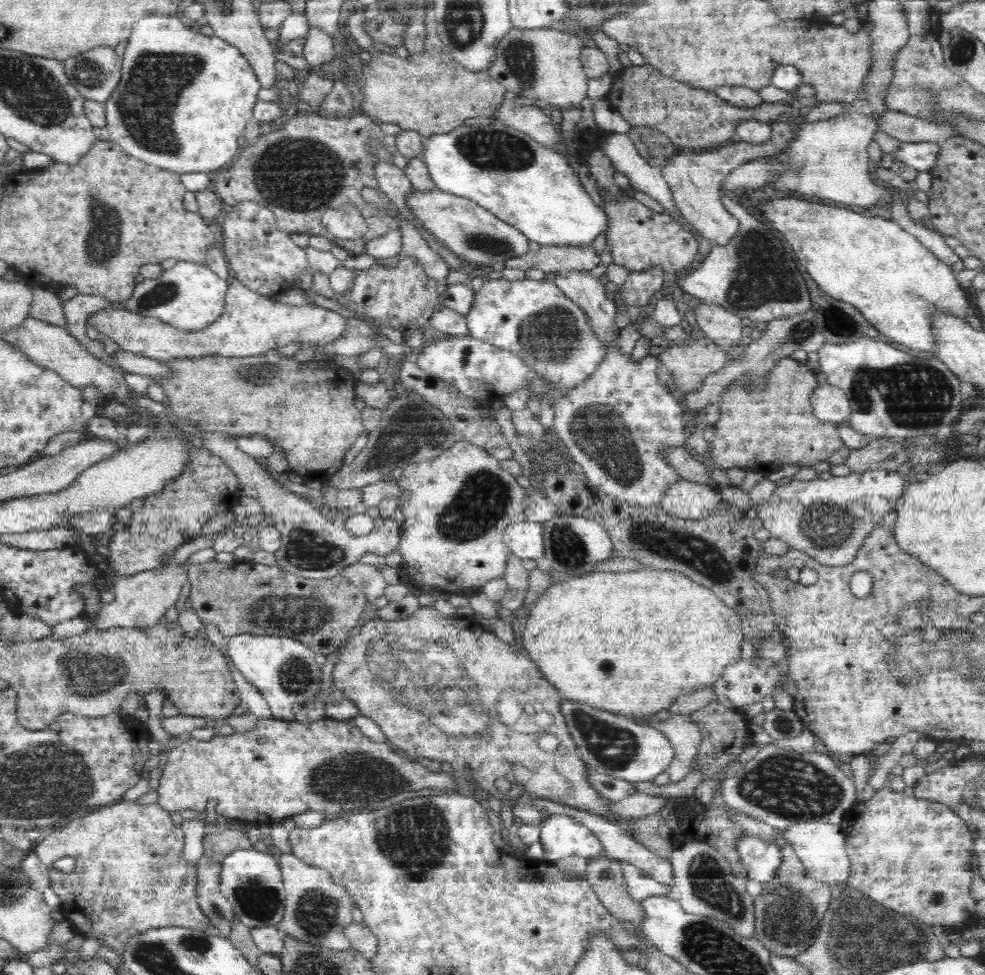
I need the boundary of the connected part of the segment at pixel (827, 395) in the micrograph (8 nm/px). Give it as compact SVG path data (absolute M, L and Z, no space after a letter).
M828 383L814 390L810 402L813 413L832 427L844 425L852 414L846 393L840 387Z

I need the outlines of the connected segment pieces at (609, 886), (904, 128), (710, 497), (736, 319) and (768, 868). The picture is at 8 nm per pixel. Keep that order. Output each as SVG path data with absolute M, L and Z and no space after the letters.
M602 856L592 858L587 864L584 876L612 916L639 925L646 918L646 913L642 903L634 901L628 894L621 863Z
M894 111L882 114L878 130L900 140L901 143L942 142L944 139L958 136L957 129L948 123L938 126L938 123L930 123L928 120Z
M682 479L674 482L673 486L666 490L665 498L659 503L660 506L673 517L684 520L702 520L712 516L713 511L723 502L720 492L704 483L696 483Z
M702 302L695 310L695 319L705 336L729 354L742 340L742 323L739 316L715 303Z
M753 835L739 838L734 849L739 860L744 862L750 880L761 884L772 882L781 863L781 847Z

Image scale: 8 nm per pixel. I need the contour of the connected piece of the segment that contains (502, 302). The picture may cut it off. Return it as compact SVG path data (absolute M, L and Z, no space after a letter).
M550 276L542 281L490 279L475 293L474 304L466 318L470 336L512 352L523 362L534 362L538 370L546 370L546 374L554 374L554 378L562 378L562 382L578 382L578 378L590 374L590 366L598 362L598 342L590 338L591 326L586 313L556 286Z

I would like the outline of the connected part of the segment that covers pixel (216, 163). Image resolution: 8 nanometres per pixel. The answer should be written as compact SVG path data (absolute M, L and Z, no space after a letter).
M150 14L142 16L134 23L132 36L128 38L125 52L122 56L121 82L114 90L113 96L105 104L106 128L110 132L111 140L116 142L128 155L153 165L158 169L171 171L172 173L188 174L188 172L216 172L222 166L234 160L238 154L238 138L243 134L246 123L253 118L255 105L258 101L258 92L261 90L261 82L258 75L250 67L250 62L238 47L232 46L228 41L218 38L216 35L202 35L195 27L186 27L178 14L172 16L161 16L161 14Z

